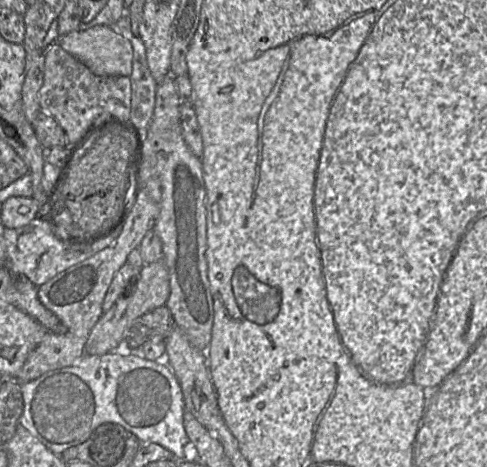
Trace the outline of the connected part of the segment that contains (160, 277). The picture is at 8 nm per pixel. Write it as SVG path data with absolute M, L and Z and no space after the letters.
M163 259L144 264L128 293L125 296L120 296L113 306L100 316L91 329L84 347L85 354L104 355L120 350L124 346L124 339L133 322L148 311L166 306L169 294L169 273Z

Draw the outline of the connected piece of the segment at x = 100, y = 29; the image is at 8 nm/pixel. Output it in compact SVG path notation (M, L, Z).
M99 25L84 31L70 32L59 36L55 43L84 64L94 75L130 77L132 73L131 43L109 26Z

